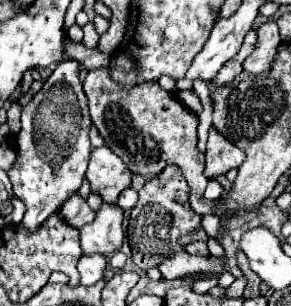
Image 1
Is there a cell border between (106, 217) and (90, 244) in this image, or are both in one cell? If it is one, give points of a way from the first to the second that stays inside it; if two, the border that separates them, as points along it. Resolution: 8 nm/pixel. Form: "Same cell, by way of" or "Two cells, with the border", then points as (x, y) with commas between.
Same cell, by way of (89, 243)

